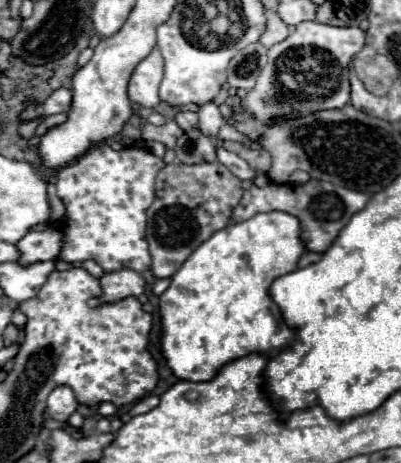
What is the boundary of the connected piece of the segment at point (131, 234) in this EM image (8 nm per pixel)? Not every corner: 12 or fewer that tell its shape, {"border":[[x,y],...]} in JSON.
{"border":[[97,144],[57,172],[59,260],[151,266],[147,208],[165,166]]}

